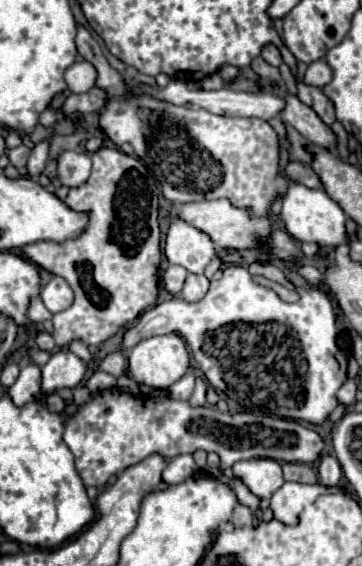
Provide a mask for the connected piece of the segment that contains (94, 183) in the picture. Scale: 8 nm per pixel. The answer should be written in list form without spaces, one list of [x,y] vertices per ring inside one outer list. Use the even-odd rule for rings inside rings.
[[[101,147],[91,155],[93,171],[91,177],[75,187],[69,189],[65,205],[73,211],[87,213],[87,227],[75,239],[67,239],[63,243],[55,241],[37,241],[25,245],[21,251],[23,255],[39,265],[41,269],[63,277],[73,293],[75,299],[71,307],[53,315],[53,337],[59,347],[65,347],[69,341],[79,339],[85,345],[97,345],[113,337],[121,331],[127,323],[135,323],[139,315],[151,309],[159,297],[159,263],[161,263],[161,227],[159,227],[159,185],[155,177],[147,171],[141,159],[131,157],[119,149]]]

